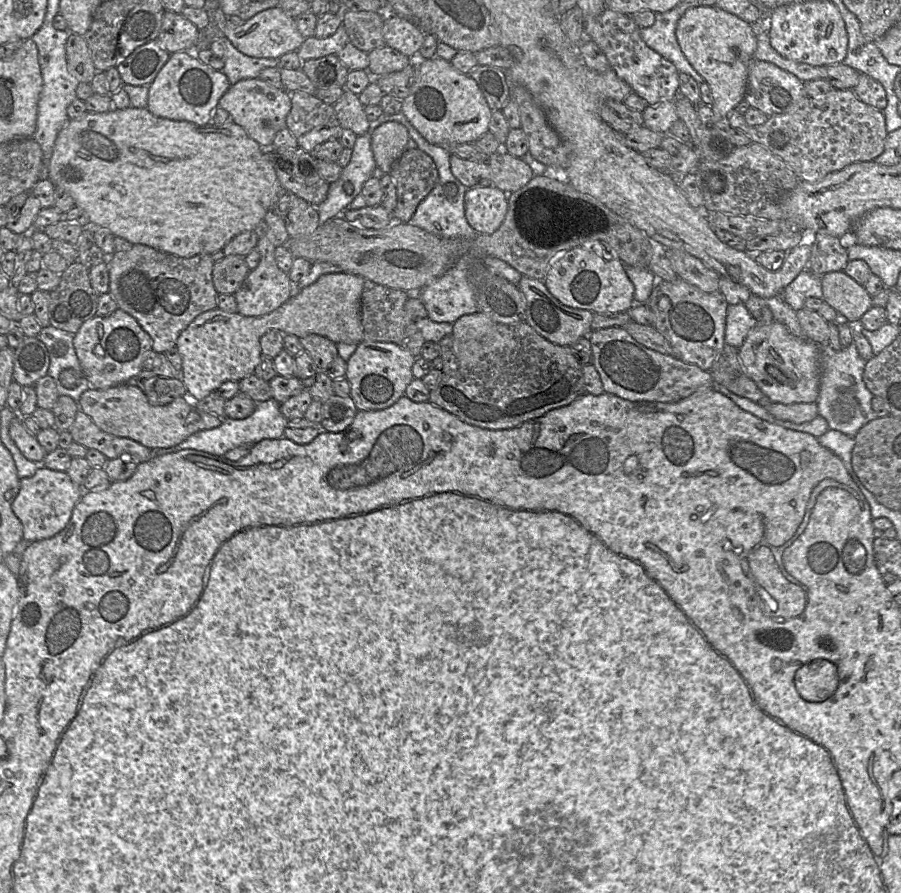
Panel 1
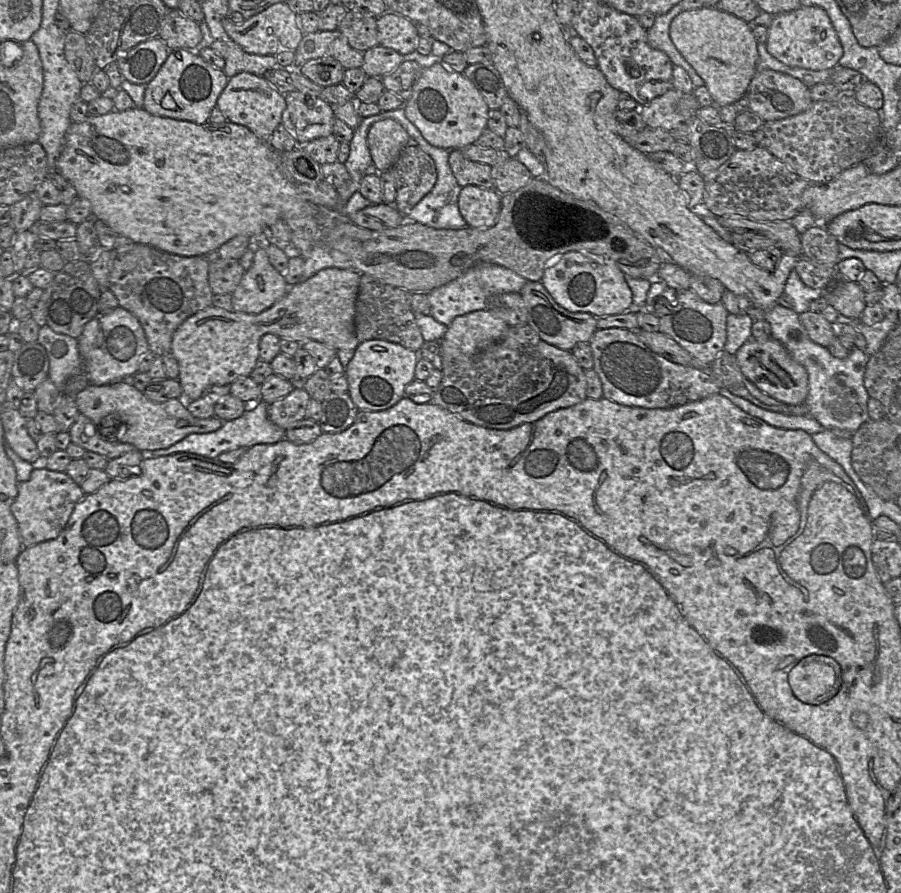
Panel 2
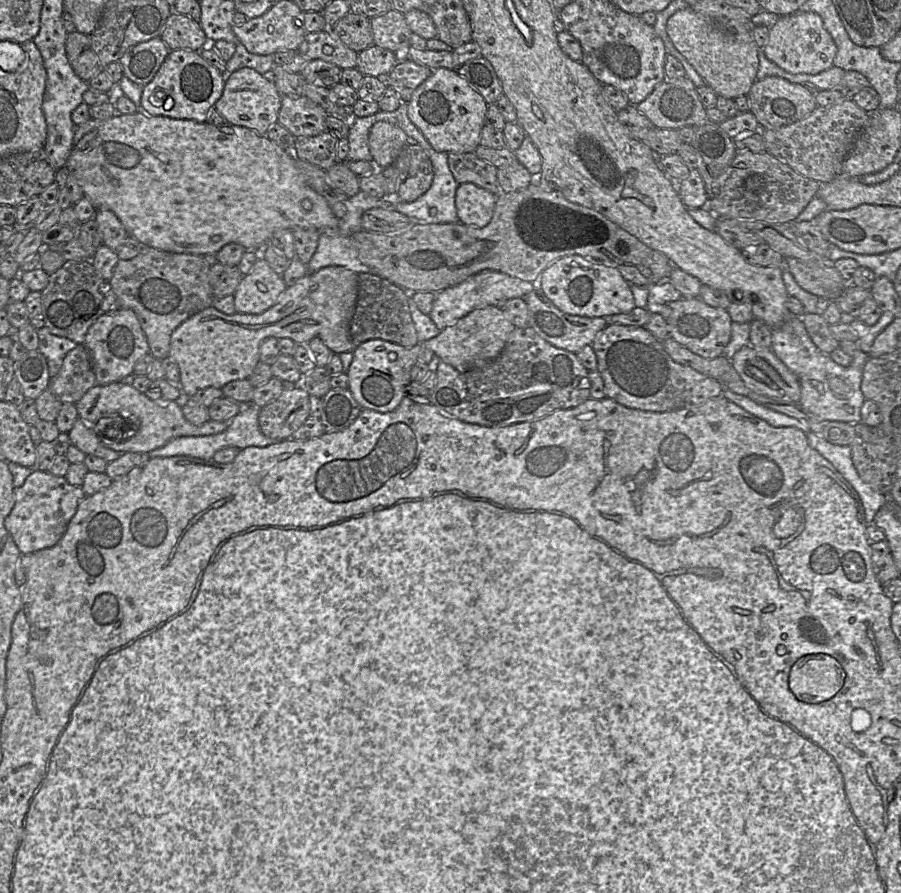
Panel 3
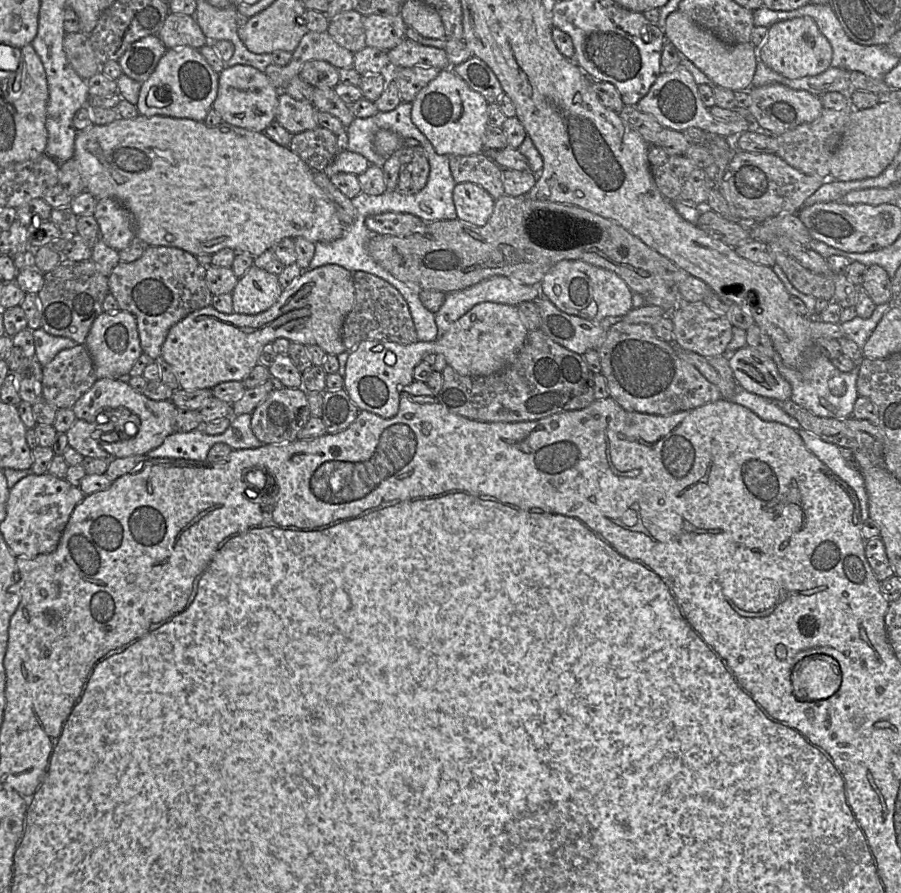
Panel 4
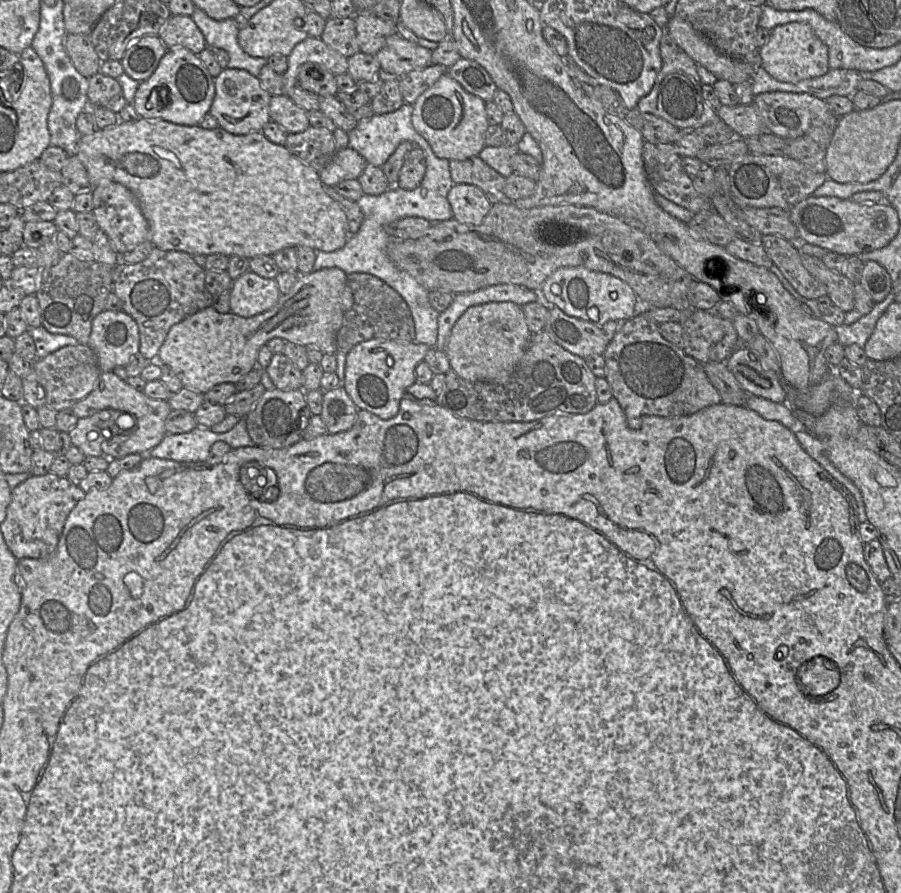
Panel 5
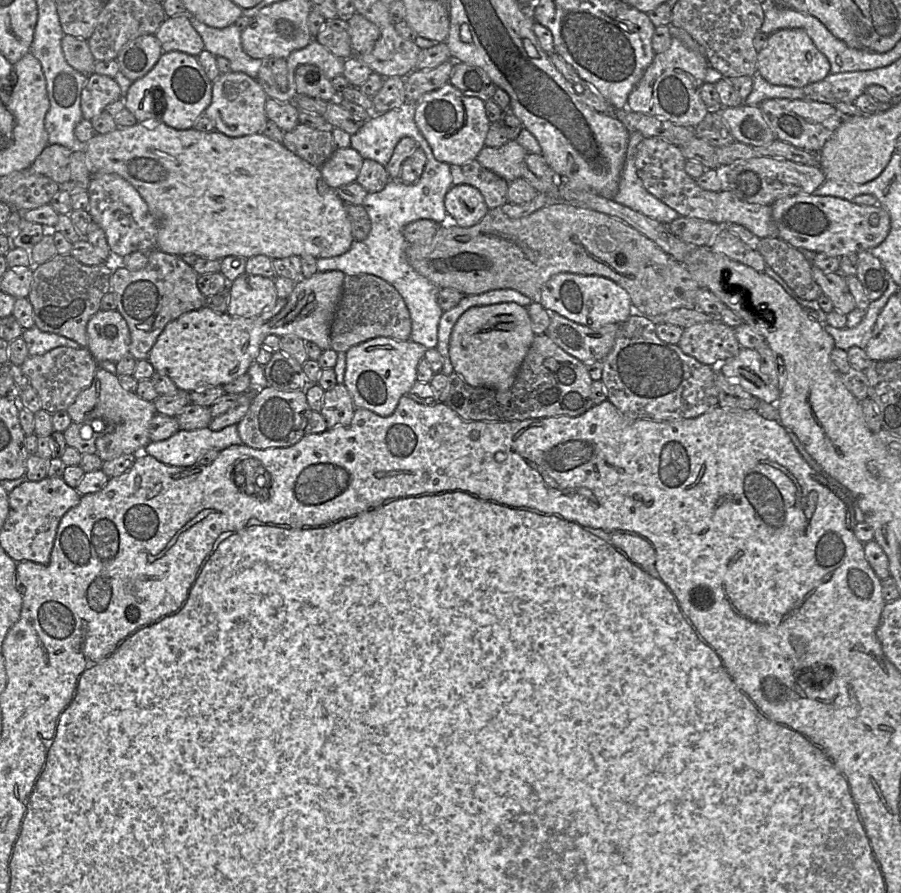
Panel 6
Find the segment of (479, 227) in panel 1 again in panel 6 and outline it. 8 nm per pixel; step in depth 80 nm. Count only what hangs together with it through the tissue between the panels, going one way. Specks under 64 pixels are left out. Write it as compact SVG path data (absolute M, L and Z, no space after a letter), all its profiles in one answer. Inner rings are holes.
M467 184L453 185L444 198L450 220L460 227L471 227L479 223L489 211L481 192Z

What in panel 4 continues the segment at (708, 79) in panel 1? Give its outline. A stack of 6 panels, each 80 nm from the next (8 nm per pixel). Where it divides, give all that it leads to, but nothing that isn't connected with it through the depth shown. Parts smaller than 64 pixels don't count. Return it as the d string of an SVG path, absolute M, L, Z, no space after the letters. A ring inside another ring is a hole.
M679 10L668 15L665 37L667 41L670 41L678 51L698 67L715 86L722 86L733 91L749 90L752 86L757 62L755 47L751 42L735 45L726 44Z

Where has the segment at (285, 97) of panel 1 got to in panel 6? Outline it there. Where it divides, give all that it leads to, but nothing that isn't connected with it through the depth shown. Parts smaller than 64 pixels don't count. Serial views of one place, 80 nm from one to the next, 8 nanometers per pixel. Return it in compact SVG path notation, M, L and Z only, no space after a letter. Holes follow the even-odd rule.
M243 72L220 74L212 84L212 100L204 115L215 125L215 130L229 137L241 137L261 133L268 118L265 112L267 94L257 82Z

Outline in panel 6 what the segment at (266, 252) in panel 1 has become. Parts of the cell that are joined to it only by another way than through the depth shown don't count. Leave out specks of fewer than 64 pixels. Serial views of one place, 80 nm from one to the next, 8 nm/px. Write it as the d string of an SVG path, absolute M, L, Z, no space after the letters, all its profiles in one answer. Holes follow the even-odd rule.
M244 273L229 284L230 301L227 313L252 318L272 308L278 301L275 280Z

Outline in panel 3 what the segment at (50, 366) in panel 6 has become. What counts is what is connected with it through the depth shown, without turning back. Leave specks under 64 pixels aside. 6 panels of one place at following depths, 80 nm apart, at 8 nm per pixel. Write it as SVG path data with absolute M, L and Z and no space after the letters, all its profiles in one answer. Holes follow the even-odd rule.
M83 344L69 351L63 360L59 372L51 378L48 389L62 402L76 404L86 392L97 385L92 369L90 355Z

